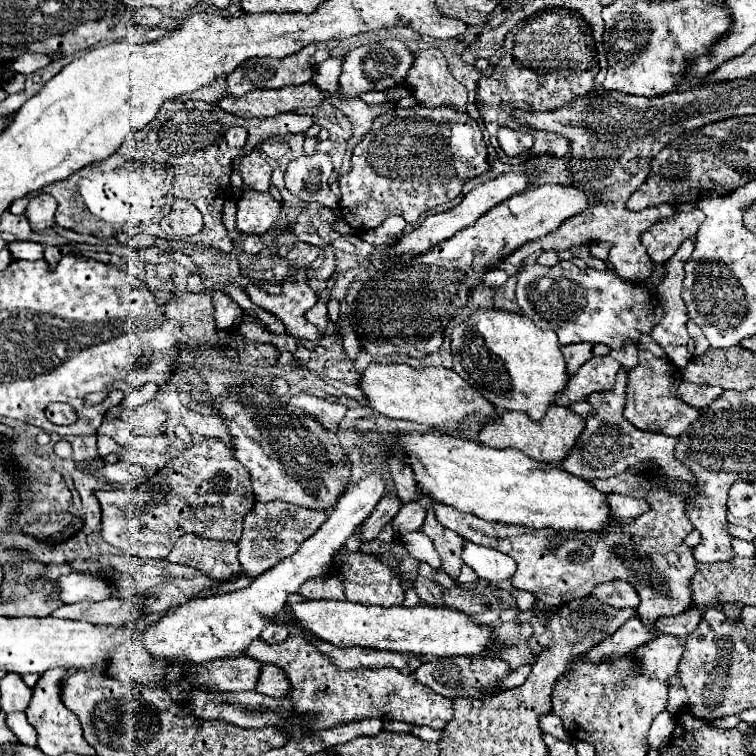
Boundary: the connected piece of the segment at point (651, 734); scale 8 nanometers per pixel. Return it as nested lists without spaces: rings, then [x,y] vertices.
[[[661,712],[653,720],[653,724],[651,724],[649,732],[647,732],[647,742],[645,742],[647,750],[655,750],[655,748],[665,746],[671,740],[673,728],[675,728],[675,716],[669,714],[669,712]]]

